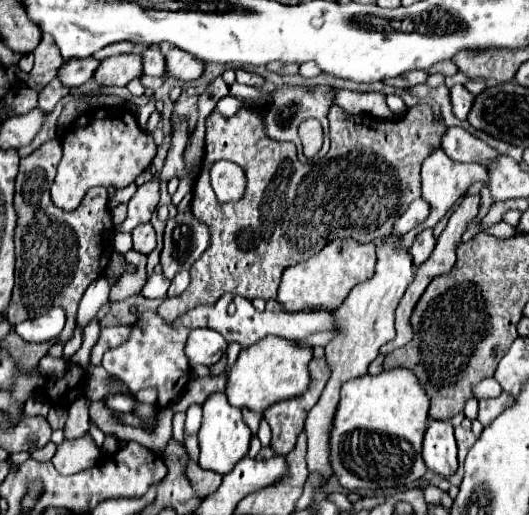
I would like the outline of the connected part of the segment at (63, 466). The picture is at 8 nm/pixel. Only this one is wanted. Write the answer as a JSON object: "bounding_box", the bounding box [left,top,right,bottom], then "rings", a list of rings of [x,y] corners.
{"bounding_box":[51,435,99,475],"rings":[[[85,435],[81,439],[63,441],[57,447],[57,453],[51,459],[51,463],[61,475],[73,475],[73,473],[95,467],[97,457],[99,457],[99,449],[95,441],[91,439],[91,435]]]}

